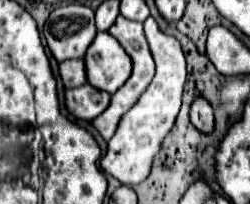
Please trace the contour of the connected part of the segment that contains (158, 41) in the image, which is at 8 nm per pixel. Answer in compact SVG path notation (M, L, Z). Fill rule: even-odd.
M152 16L144 22L144 34L148 38L150 52L156 62L156 76L146 88L146 92L140 96L140 102L136 102L134 108L128 110L126 116L122 116L114 138L108 142L108 152L100 162L104 172L112 174L116 180L128 186L136 186L144 182L146 176L150 176L154 158L162 150L162 142L172 130L174 120L180 112L182 88L186 82L186 60L180 42L174 36L164 34Z

